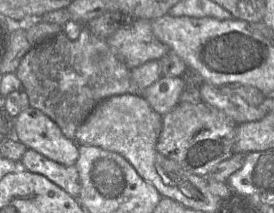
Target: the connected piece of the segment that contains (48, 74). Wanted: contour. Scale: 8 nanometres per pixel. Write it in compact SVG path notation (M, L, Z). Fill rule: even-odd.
M68 22L64 26L80 26L78 38L70 39L64 31L33 45L22 58L16 75L26 91L31 107L50 117L63 135L74 141L77 128L103 99L120 94L142 95L131 80L131 69L113 52L106 39L96 37L85 25Z

